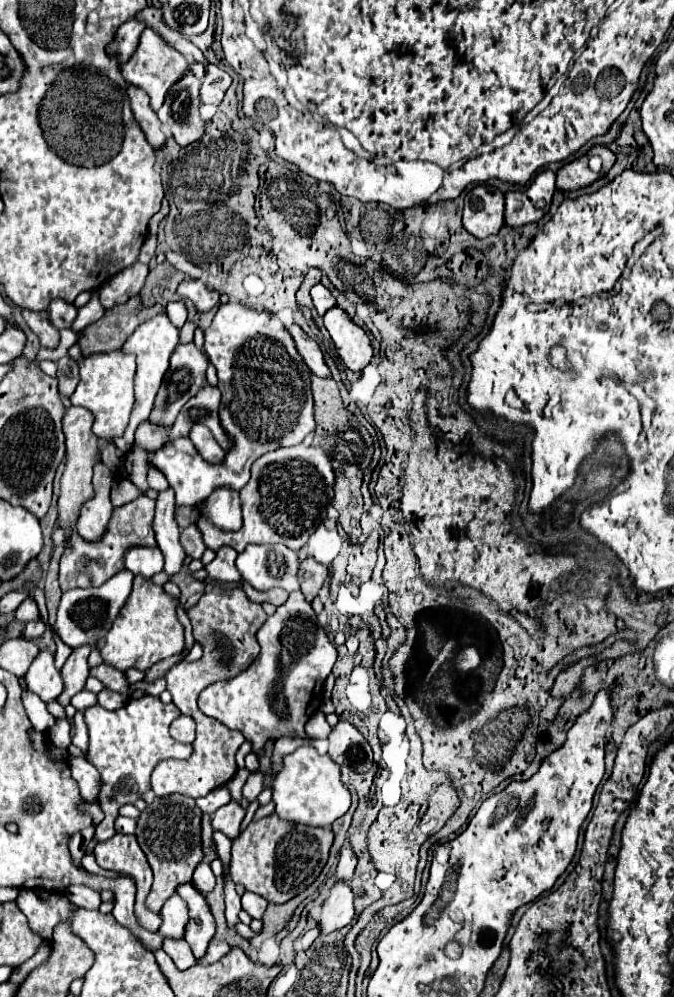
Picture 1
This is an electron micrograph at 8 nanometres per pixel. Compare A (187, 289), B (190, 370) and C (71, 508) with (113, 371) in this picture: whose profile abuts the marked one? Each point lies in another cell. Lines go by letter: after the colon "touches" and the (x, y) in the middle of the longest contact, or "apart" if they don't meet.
A: apart
B: apart
C: touches (93, 420)

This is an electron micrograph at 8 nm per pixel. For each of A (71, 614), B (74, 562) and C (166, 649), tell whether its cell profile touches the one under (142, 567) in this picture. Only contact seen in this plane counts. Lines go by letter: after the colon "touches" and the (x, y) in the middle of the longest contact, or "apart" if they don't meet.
A: touches (130, 571)
B: touches (136, 547)
C: touches (143, 577)

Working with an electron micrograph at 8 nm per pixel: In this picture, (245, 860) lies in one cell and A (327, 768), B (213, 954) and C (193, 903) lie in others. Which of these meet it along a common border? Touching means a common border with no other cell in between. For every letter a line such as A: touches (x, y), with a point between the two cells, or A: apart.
A: touches (299, 822)
B: apart
C: apart

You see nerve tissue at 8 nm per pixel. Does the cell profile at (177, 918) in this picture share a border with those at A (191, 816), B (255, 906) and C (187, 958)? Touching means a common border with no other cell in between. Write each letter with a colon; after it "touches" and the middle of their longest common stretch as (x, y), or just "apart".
A: touches (165, 901)
B: apart
C: touches (174, 940)

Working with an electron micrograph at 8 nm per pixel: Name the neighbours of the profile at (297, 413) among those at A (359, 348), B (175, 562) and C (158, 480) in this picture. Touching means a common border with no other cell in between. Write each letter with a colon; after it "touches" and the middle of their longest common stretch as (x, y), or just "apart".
A: apart
B: touches (174, 494)
C: touches (159, 470)

